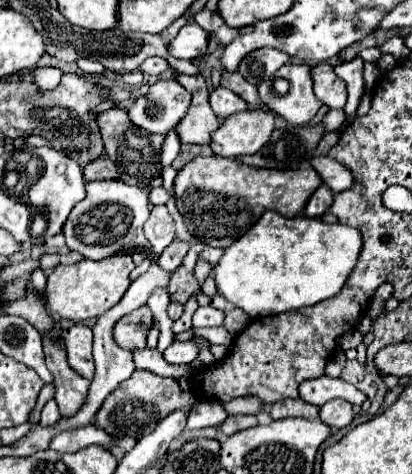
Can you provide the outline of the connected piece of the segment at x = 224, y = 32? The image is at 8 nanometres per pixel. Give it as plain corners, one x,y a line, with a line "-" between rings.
222,25
218,31
216,31
216,37
220,39
222,45
228,45
232,39
236,39
240,35
240,29
232,29
228,25

